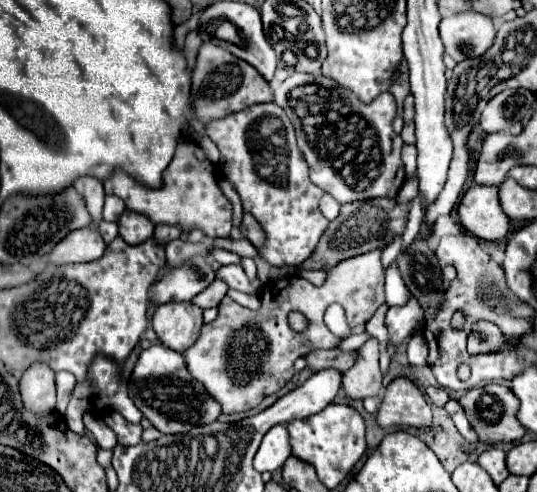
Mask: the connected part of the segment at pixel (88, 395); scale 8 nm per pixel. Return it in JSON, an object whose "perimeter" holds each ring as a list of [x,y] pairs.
{"perimeter":[[[98,355],[90,367],[90,373],[88,373],[88,381],[84,383],[76,383],[74,387],[74,395],[72,395],[72,401],[64,413],[64,421],[66,425],[70,427],[70,431],[74,433],[84,433],[84,423],[82,423],[82,413],[86,411],[92,411],[96,407],[110,407],[114,411],[120,411],[130,423],[140,423],[142,421],[142,413],[136,409],[136,405],[132,403],[132,399],[128,397],[128,391],[126,391],[126,383],[120,381],[120,371],[122,367],[118,367],[114,361]]]}

